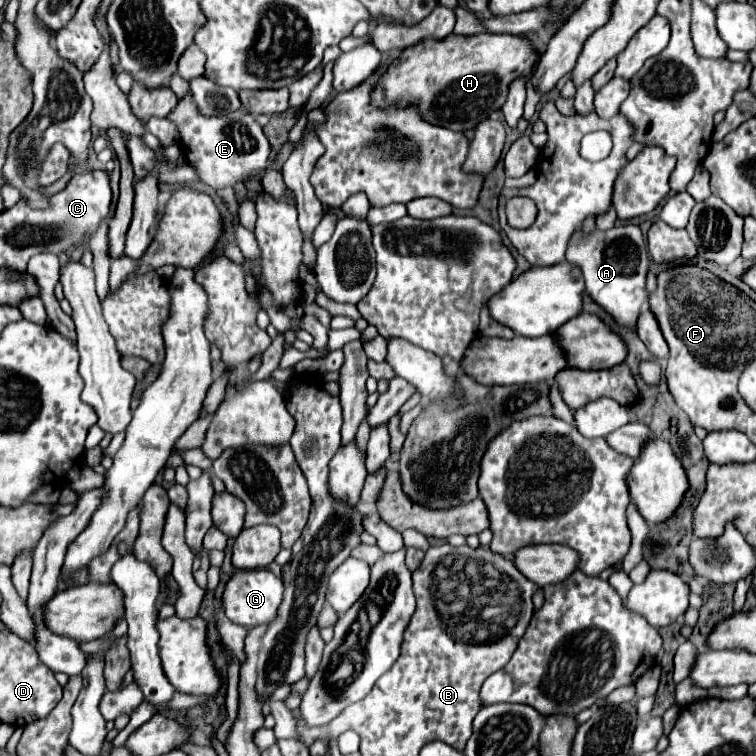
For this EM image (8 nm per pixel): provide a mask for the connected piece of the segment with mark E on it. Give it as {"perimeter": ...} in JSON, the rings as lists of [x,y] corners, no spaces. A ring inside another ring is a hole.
{"perimeter":[[[192,92],[180,98],[174,112],[170,112],[168,120],[176,124],[180,132],[180,146],[190,164],[196,166],[200,180],[208,182],[212,188],[224,188],[234,184],[234,180],[240,180],[250,170],[266,168],[268,156],[270,156],[270,144],[260,128],[260,124],[254,120],[250,112],[240,108],[238,112],[228,112],[222,116],[202,116],[198,106],[194,104]]]}

